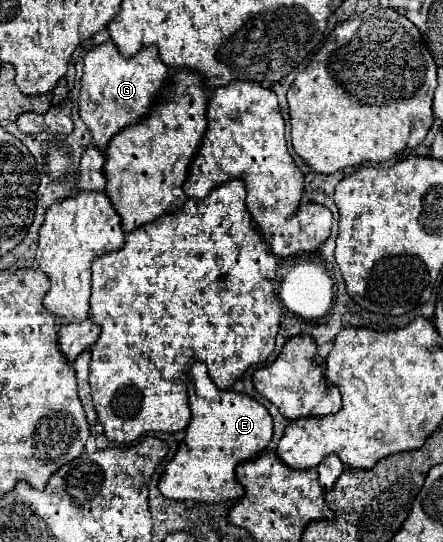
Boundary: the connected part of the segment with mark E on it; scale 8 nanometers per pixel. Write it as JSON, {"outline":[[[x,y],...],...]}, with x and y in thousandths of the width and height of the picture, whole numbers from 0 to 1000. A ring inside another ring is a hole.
{"outline":[[[442,668],[429,679],[424,690],[424,742],[429,742],[429,756],[433,756],[433,775],[420,790],[420,808],[406,819],[397,841],[379,852],[370,875],[361,878],[357,900],[366,908],[370,919],[384,923],[438,923],[438,926],[515,926],[515,923],[533,923],[551,915],[551,900],[542,893],[533,893],[533,878],[528,878],[528,863],[551,852],[551,849],[569,849],[578,845],[591,830],[600,830],[605,815],[614,812],[614,768],[605,764],[605,756],[569,738],[555,727],[537,727],[528,720],[497,720],[488,716],[488,708],[474,701],[470,686],[465,686],[465,672]]]}

